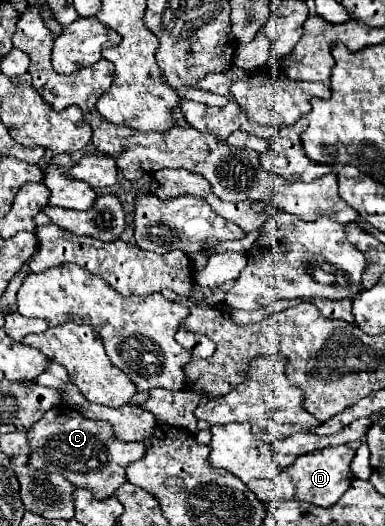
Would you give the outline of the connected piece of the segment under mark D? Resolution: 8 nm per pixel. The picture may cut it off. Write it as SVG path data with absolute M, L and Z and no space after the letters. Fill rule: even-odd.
M347 444L329 446L323 450L315 450L315 452L299 456L289 468L281 470L271 480L251 480L247 486L265 504L275 500L303 500L303 502L311 502L311 504L327 508L327 506L333 506L349 488L353 480L353 472L351 472L353 456L355 456L355 450Z

